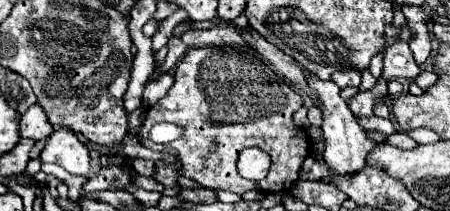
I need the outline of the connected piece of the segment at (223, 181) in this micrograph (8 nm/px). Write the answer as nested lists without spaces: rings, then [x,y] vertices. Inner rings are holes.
[[[192,47],[178,63],[174,79],[170,91],[146,111],[140,129],[140,143],[144,147],[163,151],[162,144],[150,141],[148,131],[154,123],[168,121],[184,129],[178,141],[164,145],[164,151],[176,151],[182,165],[180,175],[204,187],[226,189],[236,195],[250,189],[280,193],[292,187],[310,149],[308,137],[292,121],[294,111],[302,107],[302,97],[260,57],[238,47]],[[246,147],[260,147],[272,157],[268,175],[258,183],[240,177],[236,169],[238,153]]]

